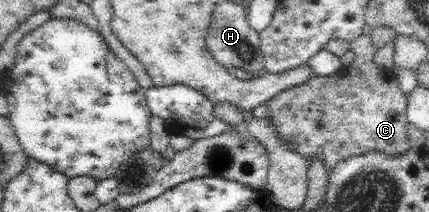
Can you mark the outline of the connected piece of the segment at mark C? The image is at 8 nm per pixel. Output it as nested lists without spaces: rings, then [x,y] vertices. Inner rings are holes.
[[[362,33],[350,46],[356,60],[339,72],[338,88],[328,90],[332,92],[330,98],[336,102],[324,102],[328,77],[316,80],[316,74],[299,86],[279,92],[268,102],[270,116],[278,127],[282,143],[298,151],[307,162],[312,157],[322,157],[329,172],[341,160],[368,151],[403,155],[412,143],[408,136],[407,96],[394,71],[374,64],[379,49],[374,46],[370,35]]]

